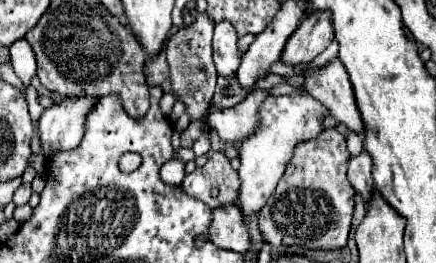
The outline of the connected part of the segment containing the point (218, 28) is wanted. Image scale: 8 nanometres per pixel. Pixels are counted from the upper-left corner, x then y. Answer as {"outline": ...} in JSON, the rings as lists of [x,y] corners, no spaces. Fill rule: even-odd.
{"outline":[[[218,22],[214,26],[214,64],[220,76],[230,76],[240,66],[240,52],[236,48],[238,34],[230,22]]]}

